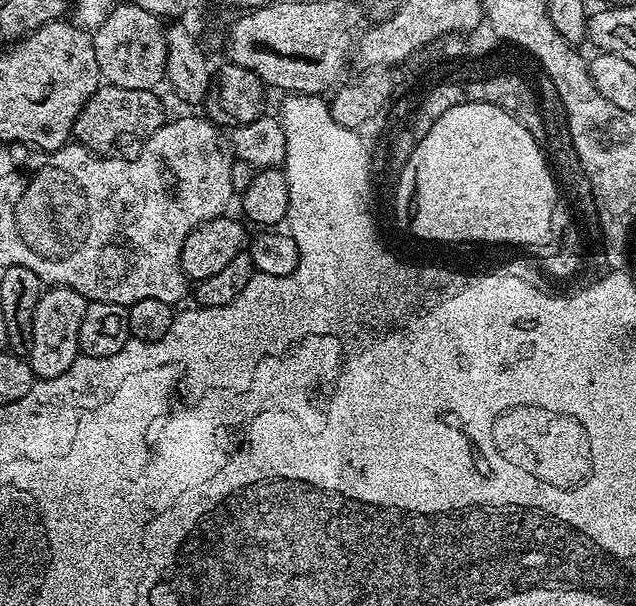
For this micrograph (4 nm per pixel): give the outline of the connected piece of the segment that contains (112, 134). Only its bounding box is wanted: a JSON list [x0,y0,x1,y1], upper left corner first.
[73,83,168,147]

